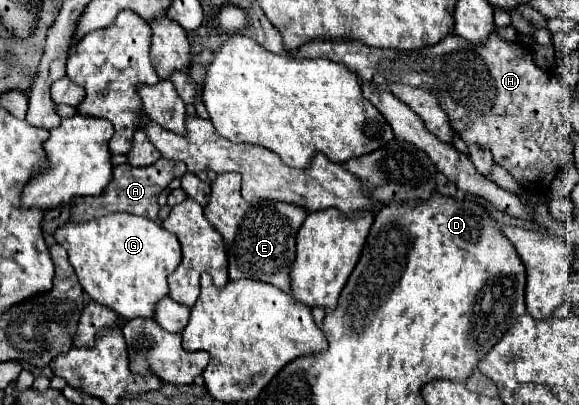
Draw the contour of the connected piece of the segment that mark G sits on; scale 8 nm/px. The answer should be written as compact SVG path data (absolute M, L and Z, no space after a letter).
M114 212L80 224L68 222L56 228L54 238L66 248L84 292L88 292L92 300L112 308L122 320L138 316L150 318L156 302L168 294L168 274L172 274L182 260L180 242L174 234L154 220L128 212Z

